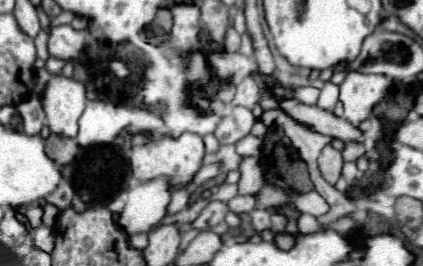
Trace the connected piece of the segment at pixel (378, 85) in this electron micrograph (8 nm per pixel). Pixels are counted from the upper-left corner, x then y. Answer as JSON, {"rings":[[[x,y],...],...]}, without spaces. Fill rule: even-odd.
{"rings":[[[349,71],[347,79],[339,85],[341,87],[341,103],[345,107],[345,119],[353,125],[371,117],[373,105],[385,97],[391,89],[391,83],[383,75],[363,75],[357,71]]]}

